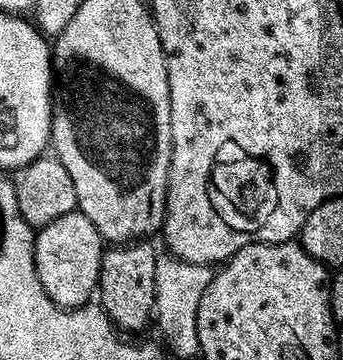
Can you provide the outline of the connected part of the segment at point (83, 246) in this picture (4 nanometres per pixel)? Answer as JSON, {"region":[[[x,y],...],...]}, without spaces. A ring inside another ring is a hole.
{"region":[[[76,210],[40,228],[36,236],[35,269],[47,297],[51,297],[51,301],[60,307],[86,306],[92,300],[89,298],[94,298],[101,268],[103,240],[95,225],[91,225],[91,221]]]}

